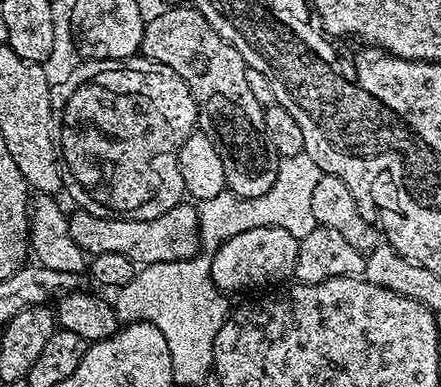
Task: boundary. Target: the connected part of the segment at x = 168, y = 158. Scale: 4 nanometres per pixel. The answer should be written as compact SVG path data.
M140 54L125 60L86 59L78 68L73 68L66 74L61 85L56 85L52 93L50 122L56 141L64 191L66 193L69 191L70 198L77 203L76 207L80 211L95 214L99 218L150 220L159 218L159 214L167 214L167 210L171 210L186 199L183 174L179 174L179 150L197 128L197 103L191 90L187 90L187 82L183 82L183 78L179 78L179 74L171 70L171 66L163 66L158 60L146 60Z

